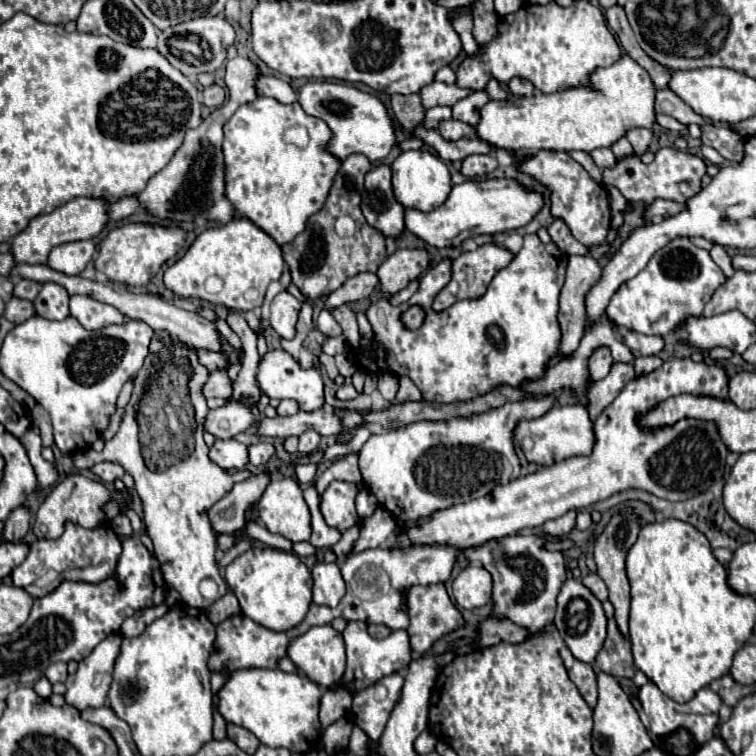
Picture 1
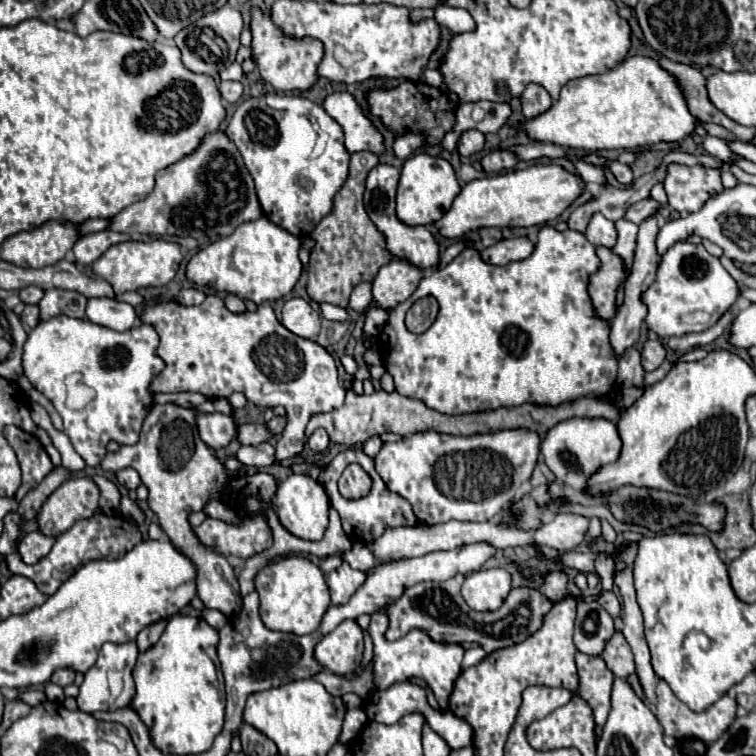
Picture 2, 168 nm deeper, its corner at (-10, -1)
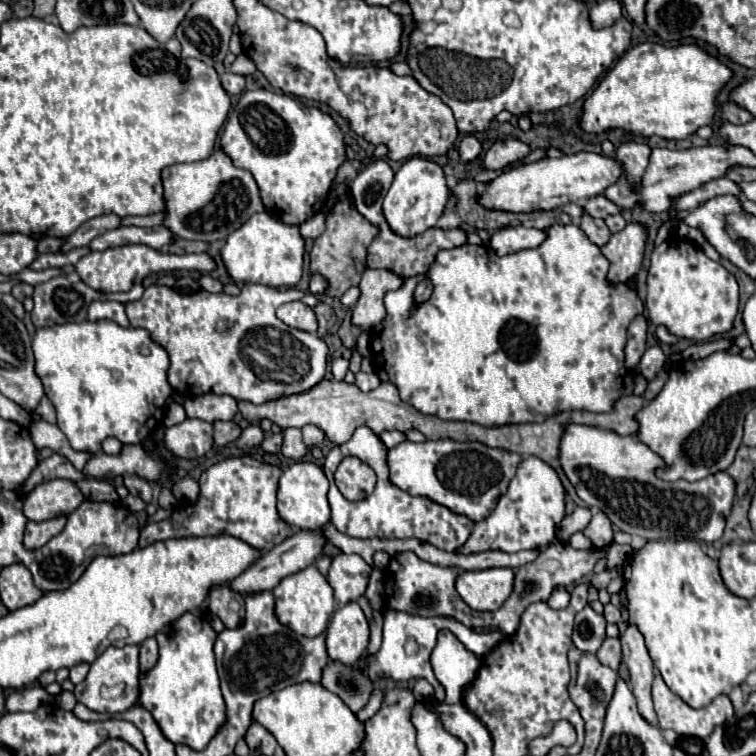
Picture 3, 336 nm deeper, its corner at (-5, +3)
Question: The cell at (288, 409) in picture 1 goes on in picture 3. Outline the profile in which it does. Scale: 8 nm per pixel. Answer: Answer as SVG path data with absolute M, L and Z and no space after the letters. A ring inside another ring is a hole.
M251 424L251 426L247 426L247 428L243 430L243 434L239 436L237 446L243 448L243 450L245 450L245 448L251 448L251 446L259 446L263 438L265 438L263 428L261 428L259 424Z

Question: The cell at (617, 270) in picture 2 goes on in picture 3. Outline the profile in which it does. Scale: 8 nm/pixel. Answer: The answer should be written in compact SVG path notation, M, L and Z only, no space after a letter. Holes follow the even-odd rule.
M627 224L621 232L613 234L611 240L601 248L601 252L609 260L607 282L611 286L623 284L627 278L635 276L643 262L643 246L645 246L645 228L643 224Z

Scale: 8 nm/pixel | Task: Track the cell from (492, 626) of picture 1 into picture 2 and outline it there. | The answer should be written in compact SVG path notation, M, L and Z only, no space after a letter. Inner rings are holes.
M456 574L444 582L418 582L412 588L404 588L402 596L386 606L390 618L390 628L386 632L388 640L398 640L408 634L412 628L420 628L430 634L436 642L454 642L454 644L480 644L488 654L512 644L526 640L530 634L542 626L544 614L554 606L538 588L518 586L512 588L510 596L496 612L476 612L460 596L460 582L464 574Z

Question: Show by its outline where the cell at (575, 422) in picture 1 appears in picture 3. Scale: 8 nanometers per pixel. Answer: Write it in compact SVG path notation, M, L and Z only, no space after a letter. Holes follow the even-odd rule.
M569 424L561 436L559 442L559 464L569 478L569 482L575 486L577 496L589 504L599 508L607 514L607 518L623 532L631 536L641 536L645 540L705 540L715 542L721 538L725 520L733 506L735 496L735 482L727 472L717 472L713 476L707 476L697 482L665 482L653 476L653 470L663 464L663 460L649 450L645 444L641 444L635 436L621 436L613 430L603 430L597 426L585 426L585 424Z

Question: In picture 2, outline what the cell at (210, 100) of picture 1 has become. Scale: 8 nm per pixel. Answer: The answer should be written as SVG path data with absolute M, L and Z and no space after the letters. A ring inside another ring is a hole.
M220 82L220 94L222 94L222 98L224 100L228 100L228 102L232 102L232 104L236 104L236 102L240 102L240 98L242 98L242 82Z

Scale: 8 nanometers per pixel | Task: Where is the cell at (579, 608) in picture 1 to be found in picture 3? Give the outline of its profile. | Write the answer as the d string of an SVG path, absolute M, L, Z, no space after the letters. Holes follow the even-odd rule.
M585 606L575 616L573 644L585 652L597 652L605 640L605 624L603 614L597 614L591 606Z

